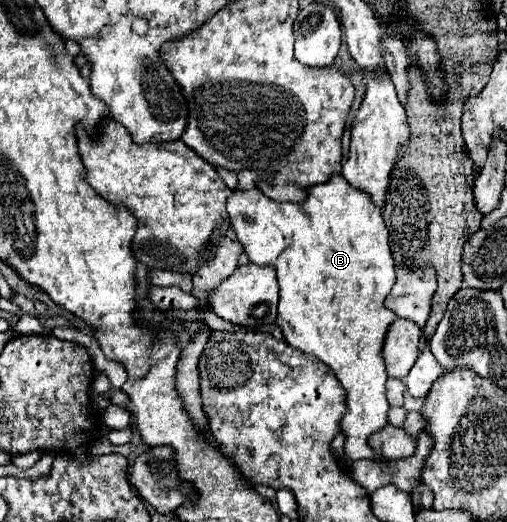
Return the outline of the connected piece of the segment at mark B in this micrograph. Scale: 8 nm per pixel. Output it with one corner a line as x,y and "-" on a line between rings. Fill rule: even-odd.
241,170
237,178
239,184
227,200
231,226
253,264
271,264
277,268
281,290
277,324
283,330
285,342
325,362
347,390
347,414
341,420
341,430
347,436
345,456
351,460
383,460
383,456
373,452
367,444
367,438
387,424
387,372
381,348
389,324
397,318
383,306
385,296
395,284
395,264
389,252
389,232
381,218
381,208
373,204
367,192
351,186
339,172
335,172
325,184
307,188
307,198
299,204
269,200
257,186
259,178
267,178
267,174
259,174
257,170

